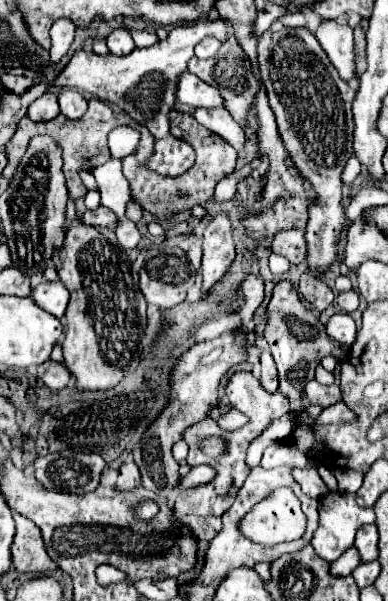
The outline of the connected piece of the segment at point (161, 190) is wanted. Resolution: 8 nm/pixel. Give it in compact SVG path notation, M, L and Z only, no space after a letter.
M178 110L170 112L170 132L176 138L194 146L194 150L196 150L196 164L188 172L184 172L176 178L160 176L160 174L152 172L150 168L146 168L146 164L154 152L154 138L146 128L138 128L138 132L140 132L140 144L136 146L136 150L130 156L124 156L124 176L130 182L132 200L138 202L140 206L144 206L146 210L150 210L152 214L156 214L158 218L164 218L172 212L180 212L180 210L186 210L192 206L203 206L214 196L216 184L220 180L224 180L226 176L230 176L236 168L236 150L230 148L220 136L208 132L190 114L178 112Z

